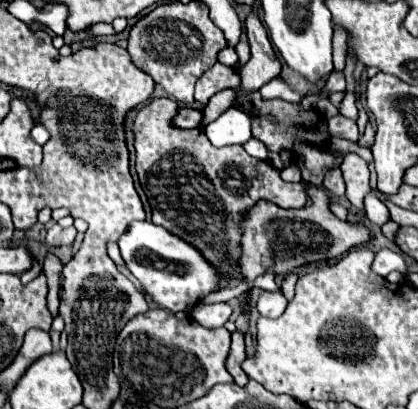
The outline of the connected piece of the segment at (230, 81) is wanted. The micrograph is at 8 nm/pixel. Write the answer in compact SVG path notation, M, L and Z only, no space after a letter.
M216 63L212 69L208 69L198 81L196 81L196 91L194 97L200 103L208 103L208 99L222 89L236 87L240 83L240 73L234 67L226 67L222 63Z

